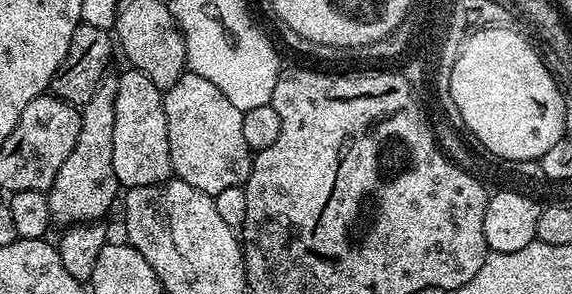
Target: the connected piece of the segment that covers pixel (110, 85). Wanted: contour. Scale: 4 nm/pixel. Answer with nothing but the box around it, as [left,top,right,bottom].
[48,73,119,228]

